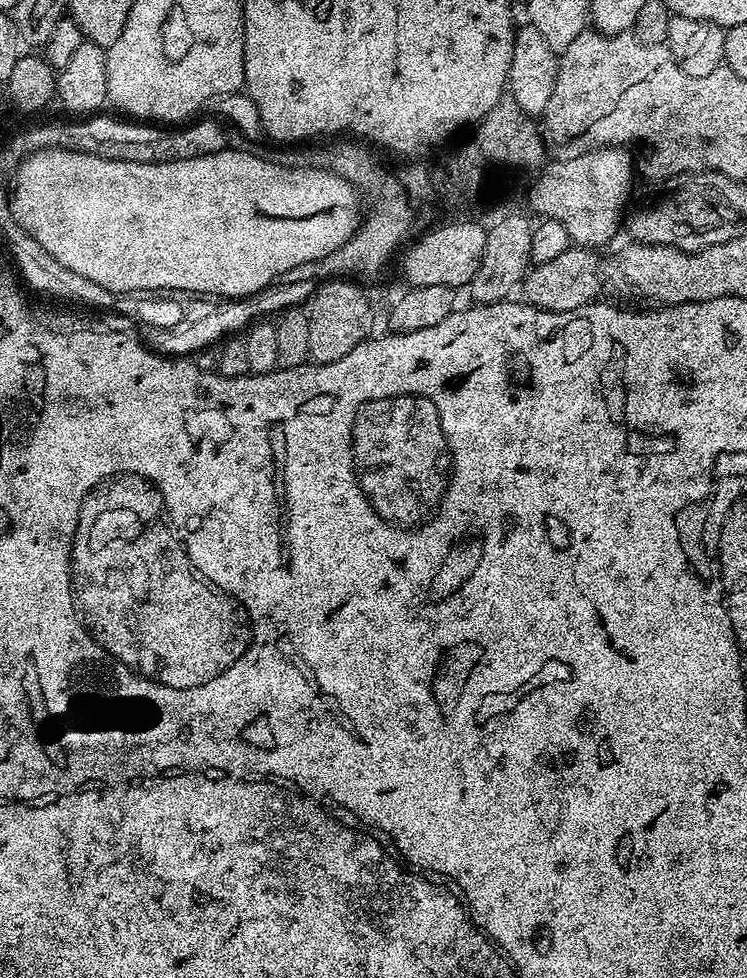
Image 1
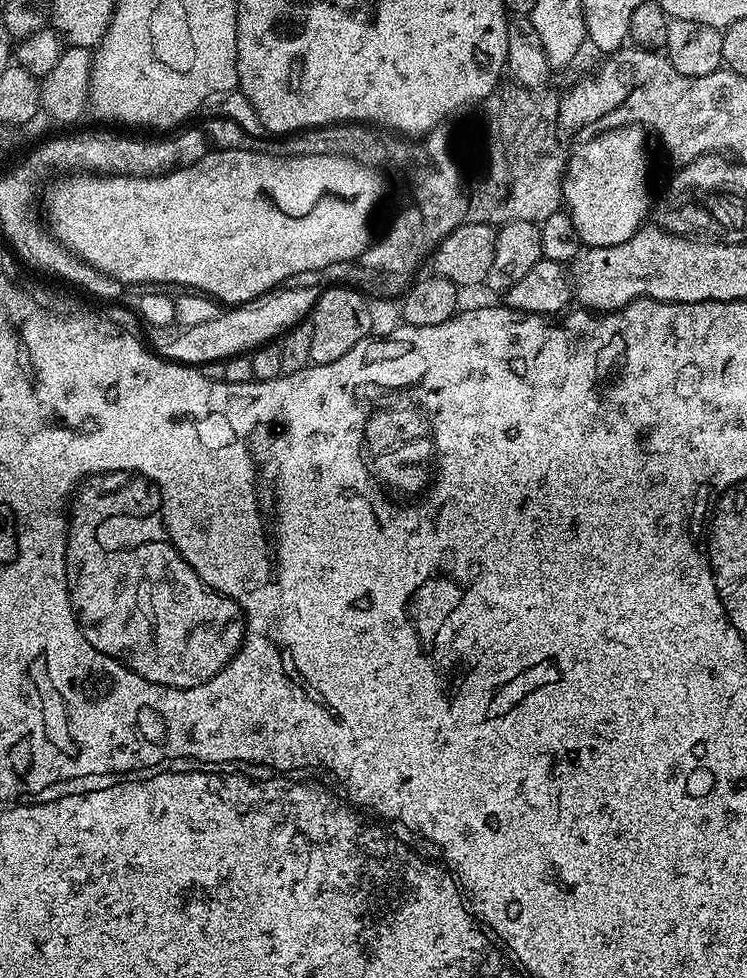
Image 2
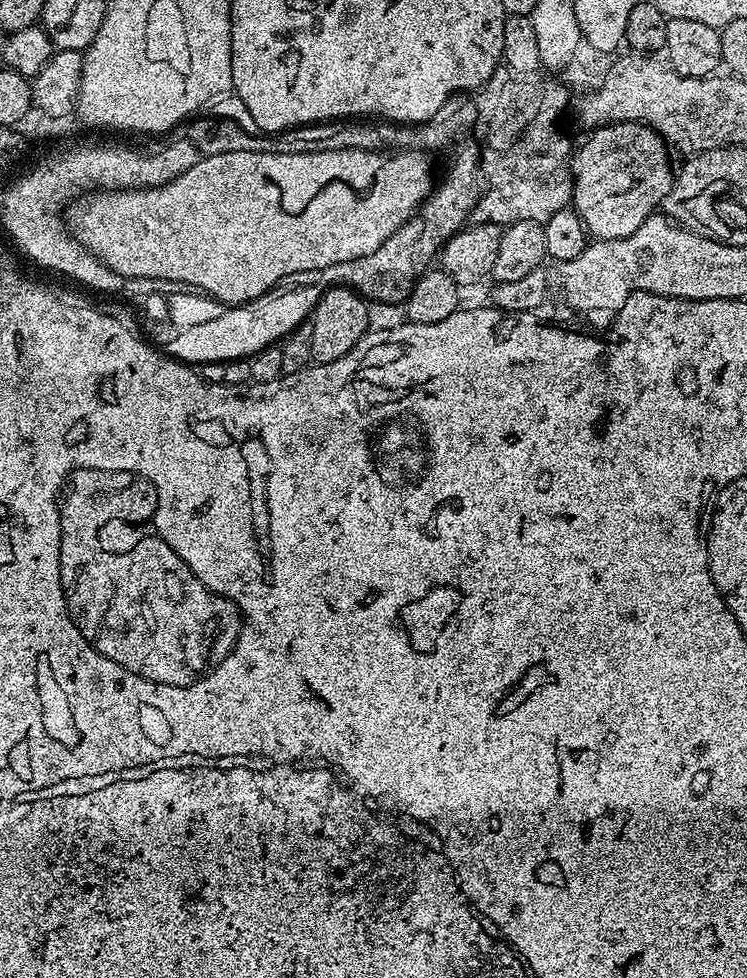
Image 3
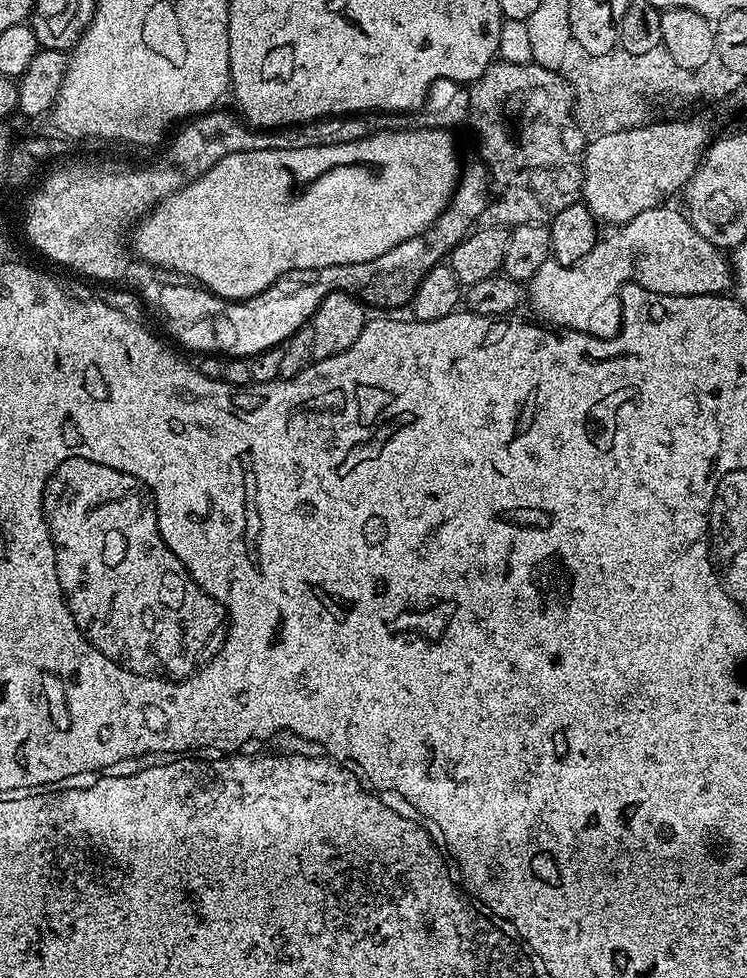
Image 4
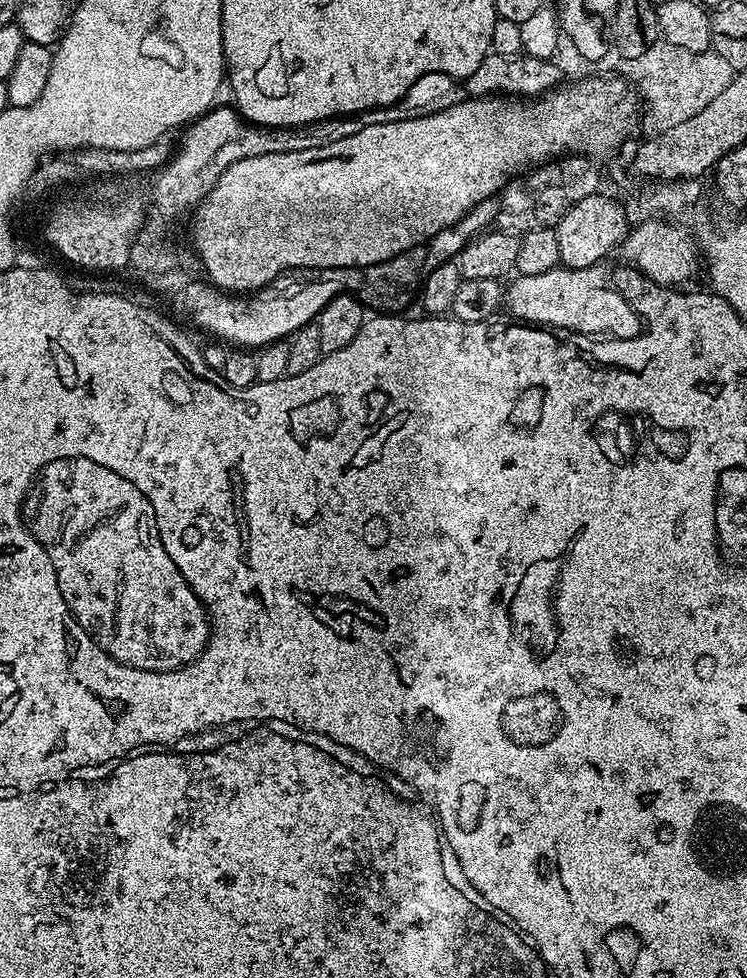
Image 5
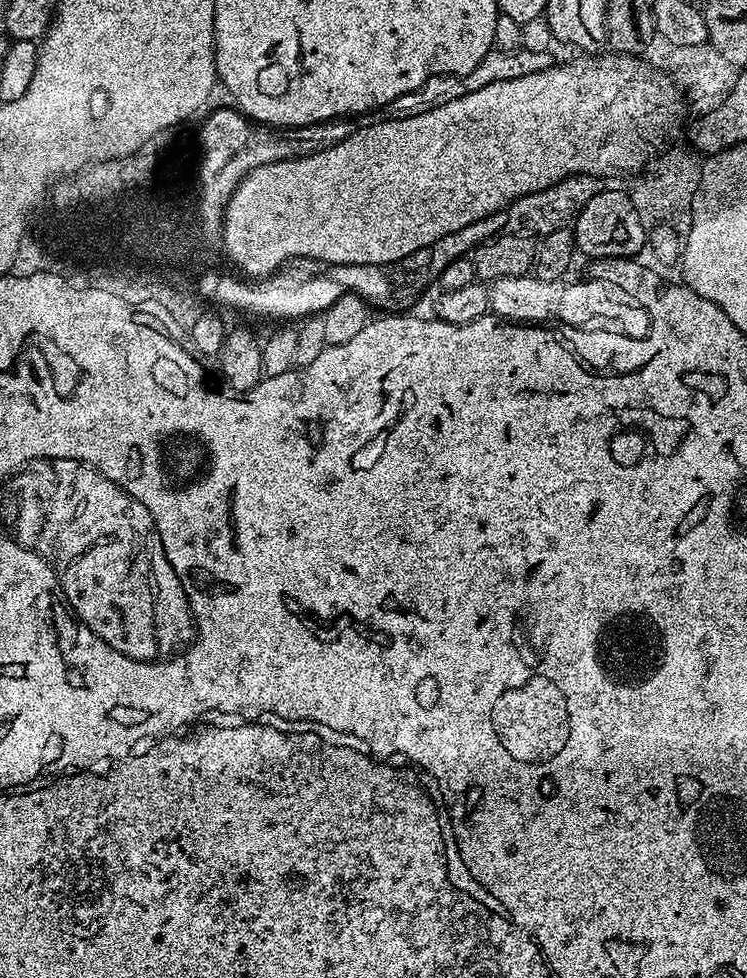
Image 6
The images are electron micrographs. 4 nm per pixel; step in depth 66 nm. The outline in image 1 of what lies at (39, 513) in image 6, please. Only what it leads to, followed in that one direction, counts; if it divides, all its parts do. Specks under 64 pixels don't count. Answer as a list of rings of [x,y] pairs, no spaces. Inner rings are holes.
[[[117,474],[109,479],[100,481],[99,485],[92,489],[80,505],[80,521],[76,527],[76,537],[72,540],[72,583],[74,585],[74,599],[82,613],[82,619],[97,640],[116,660],[121,660],[126,667],[148,677],[149,680],[157,680],[160,684],[174,686],[175,688],[193,688],[210,682],[210,678],[218,678],[242,654],[252,642],[252,621],[248,619],[248,609],[236,601],[235,596],[228,596],[218,588],[213,588],[199,572],[196,571],[193,561],[183,544],[180,543],[175,531],[166,523],[166,505],[160,494],[159,488],[150,480],[145,480],[135,474]],[[108,492],[116,492],[116,504],[108,500]]]

